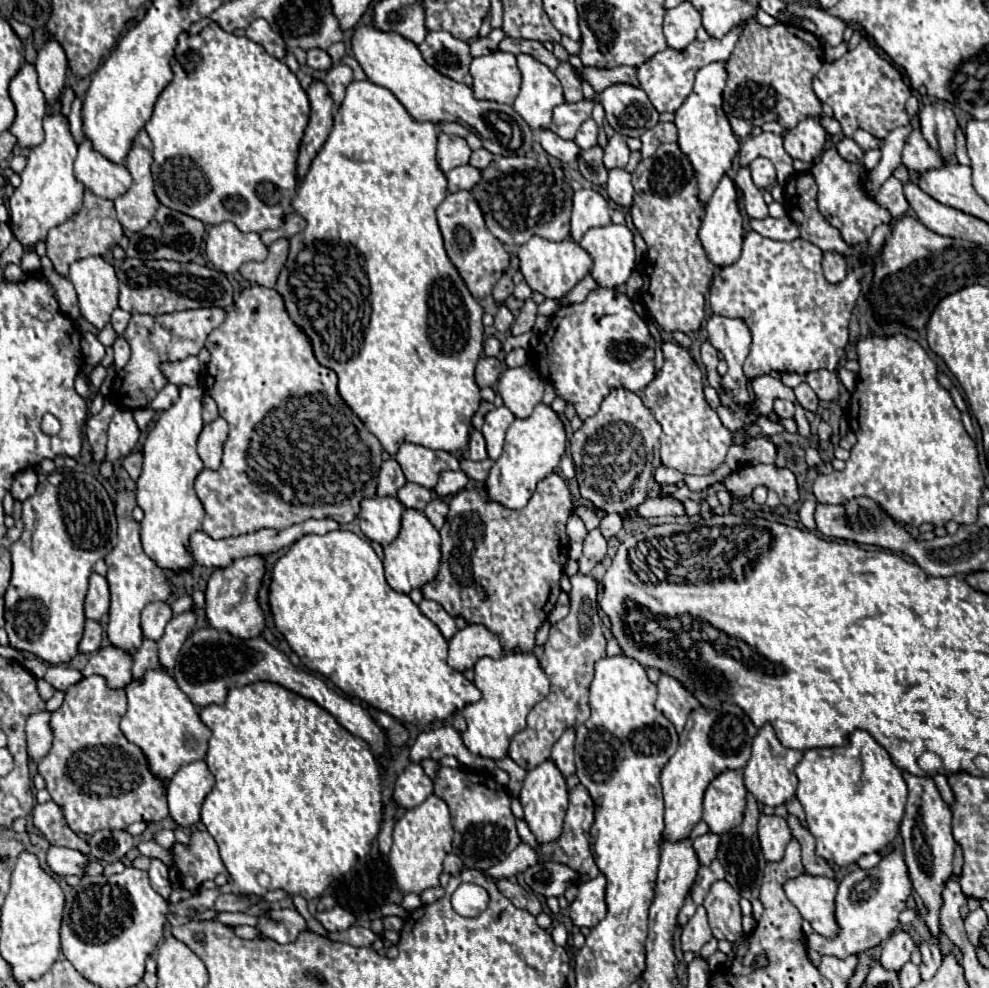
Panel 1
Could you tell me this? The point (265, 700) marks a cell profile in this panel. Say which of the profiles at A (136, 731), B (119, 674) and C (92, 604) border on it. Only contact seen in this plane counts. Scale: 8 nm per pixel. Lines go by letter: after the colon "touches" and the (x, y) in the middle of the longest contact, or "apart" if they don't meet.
A: touches (208, 728)
B: apart
C: apart

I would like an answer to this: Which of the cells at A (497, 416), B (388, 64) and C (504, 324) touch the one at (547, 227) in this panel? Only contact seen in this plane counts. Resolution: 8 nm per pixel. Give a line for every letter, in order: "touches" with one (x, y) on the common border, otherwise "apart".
A: apart
B: touches (512, 155)
C: apart

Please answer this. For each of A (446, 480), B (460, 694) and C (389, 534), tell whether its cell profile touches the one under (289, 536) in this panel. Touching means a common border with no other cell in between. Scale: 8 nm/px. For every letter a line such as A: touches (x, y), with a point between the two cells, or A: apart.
A: apart
B: touches (296, 541)
C: apart

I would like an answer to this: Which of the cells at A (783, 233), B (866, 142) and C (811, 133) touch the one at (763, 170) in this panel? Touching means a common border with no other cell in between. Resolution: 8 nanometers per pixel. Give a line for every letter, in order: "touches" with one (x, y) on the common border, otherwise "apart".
A: apart
B: apart
C: apart

